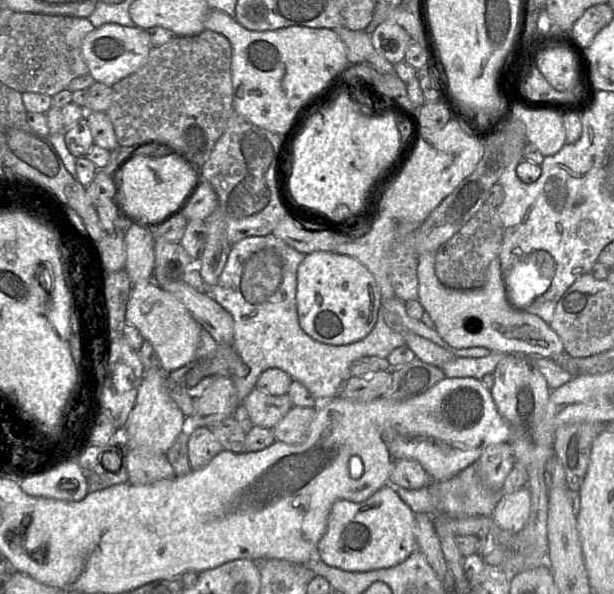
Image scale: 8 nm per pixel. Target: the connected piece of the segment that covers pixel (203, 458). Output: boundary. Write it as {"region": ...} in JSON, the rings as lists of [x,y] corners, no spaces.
{"region":[[[199,427],[189,434],[188,458],[192,470],[205,467],[224,450],[209,427]]]}

